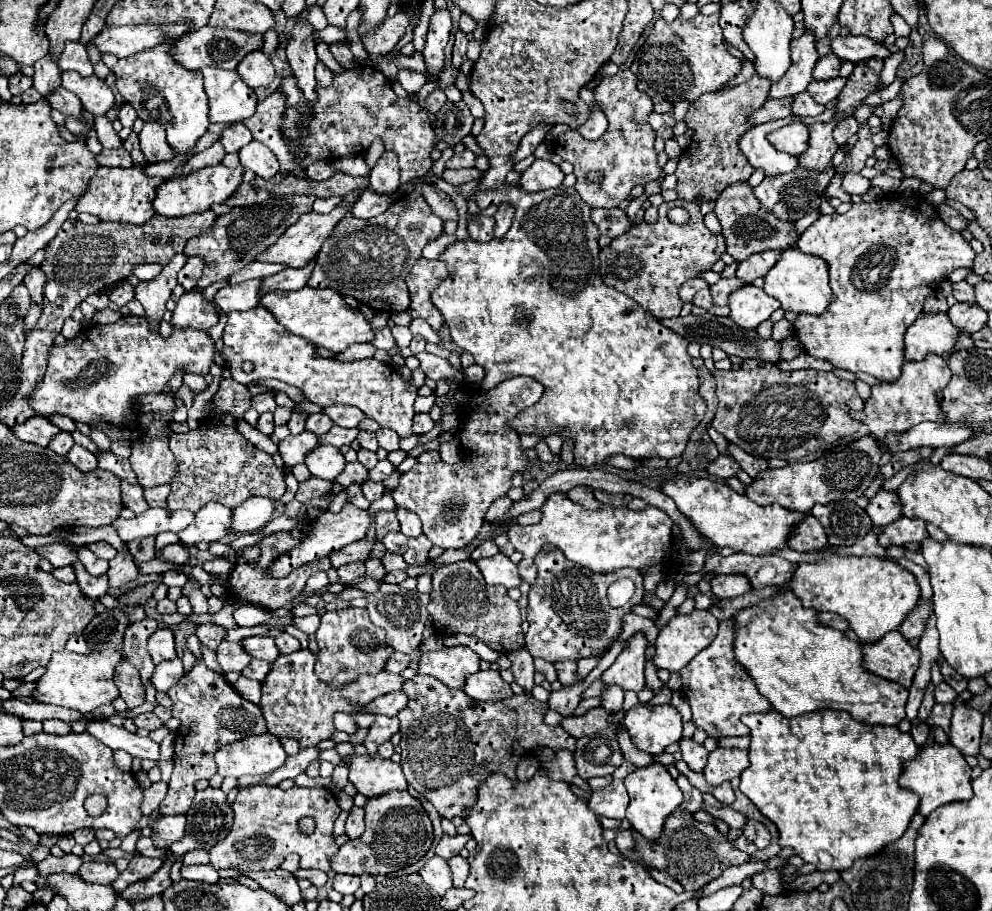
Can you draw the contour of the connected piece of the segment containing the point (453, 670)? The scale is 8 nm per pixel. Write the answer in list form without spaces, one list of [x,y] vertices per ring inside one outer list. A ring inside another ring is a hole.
[[[445,647],[441,651],[427,651],[419,657],[419,669],[417,673],[421,675],[431,675],[435,679],[439,679],[441,683],[445,683],[451,689],[463,689],[465,687],[465,679],[469,673],[477,673],[479,671],[479,655],[473,653],[469,647]]]

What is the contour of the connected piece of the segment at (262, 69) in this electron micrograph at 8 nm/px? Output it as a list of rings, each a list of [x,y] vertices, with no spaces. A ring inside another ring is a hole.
[[[251,51],[241,63],[237,65],[239,77],[253,89],[267,87],[275,79],[275,67],[263,51]]]

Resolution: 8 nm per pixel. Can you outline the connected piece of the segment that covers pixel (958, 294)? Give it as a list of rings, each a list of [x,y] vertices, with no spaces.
[[[959,281],[953,283],[953,297],[961,303],[975,303],[975,293],[973,293],[973,285],[969,285],[967,281]]]

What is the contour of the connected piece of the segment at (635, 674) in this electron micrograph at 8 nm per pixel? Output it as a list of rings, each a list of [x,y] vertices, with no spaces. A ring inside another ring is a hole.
[[[635,633],[629,639],[629,645],[615,659],[615,663],[607,671],[603,671],[603,675],[601,675],[603,689],[607,689],[611,685],[619,685],[623,691],[639,693],[645,687],[645,677],[643,677],[645,647],[647,647],[645,635]]]

